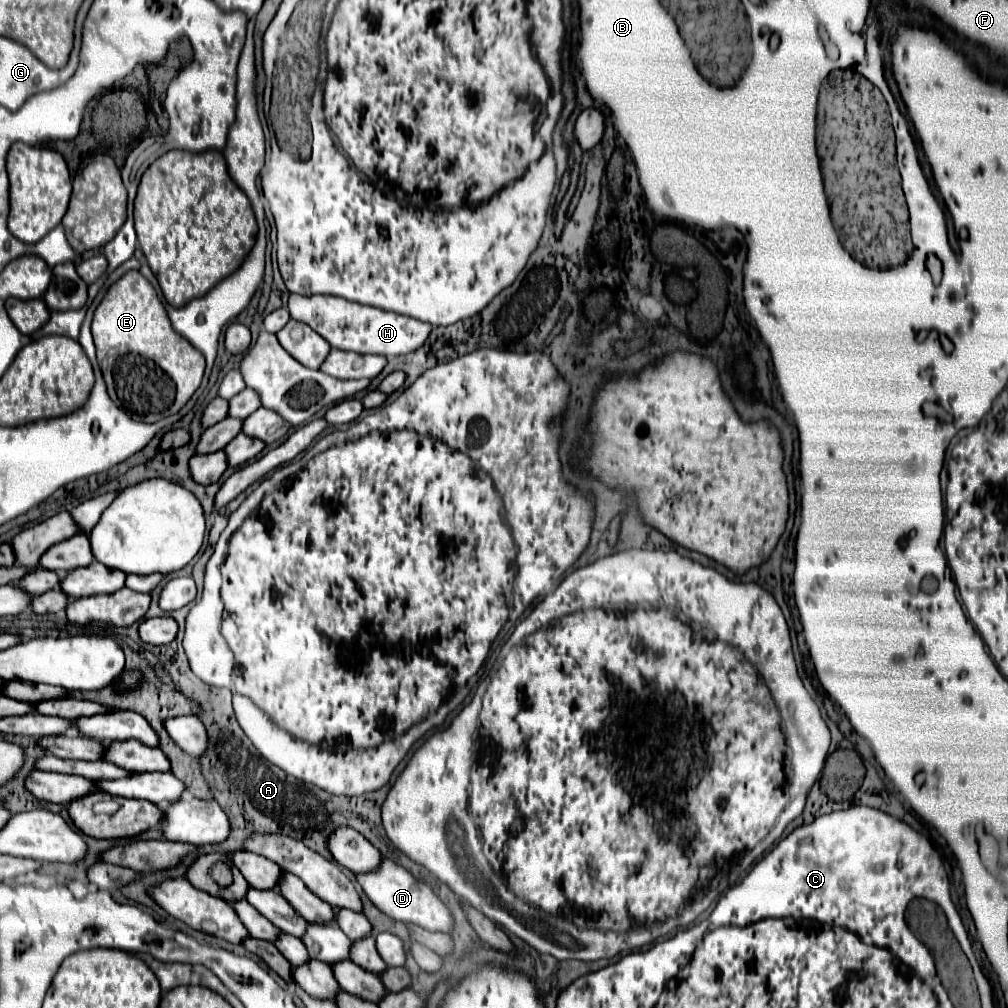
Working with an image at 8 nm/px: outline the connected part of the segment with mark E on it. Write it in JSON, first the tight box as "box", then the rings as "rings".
{"box":[91,271,205,423],"rings":[[[139,271],[125,273],[109,287],[95,309],[91,329],[107,393],[131,419],[157,423],[181,411],[199,389],[205,371],[203,355],[171,327],[155,287]]]}

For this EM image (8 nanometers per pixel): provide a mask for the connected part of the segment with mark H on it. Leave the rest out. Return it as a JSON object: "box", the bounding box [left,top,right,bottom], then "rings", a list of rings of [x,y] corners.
{"box":[289,295,433,357],"rings":[[[291,295],[289,299],[289,313],[295,321],[307,323],[313,331],[317,331],[331,347],[355,351],[355,353],[377,353],[383,357],[397,357],[407,355],[415,349],[419,349],[429,333],[433,331],[431,323],[423,323],[413,317],[405,317],[393,311],[383,311],[371,305],[361,305],[347,301],[343,297],[333,295]]]}

